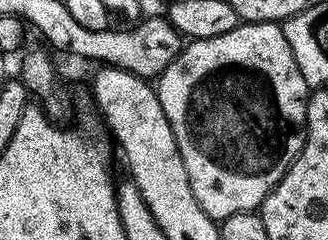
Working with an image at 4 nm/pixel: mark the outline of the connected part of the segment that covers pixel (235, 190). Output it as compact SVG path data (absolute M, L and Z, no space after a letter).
M243 21L239 26L229 29L229 33L221 33L221 37L209 37L208 39L191 39L184 46L183 51L164 69L157 77L157 90L161 109L165 109L165 117L171 115L183 115L183 125L191 125L193 138L191 145L199 155L207 159L207 189L199 189L197 205L205 209L205 213L211 219L222 221L233 217L237 213L246 211L254 212L262 208L267 200L267 194L281 181L281 177L291 168L293 160L299 156L303 148L303 142L307 139L307 100L309 98L309 86L294 60L293 50L289 47L289 41L285 39L285 33L278 22L260 23L258 21Z

